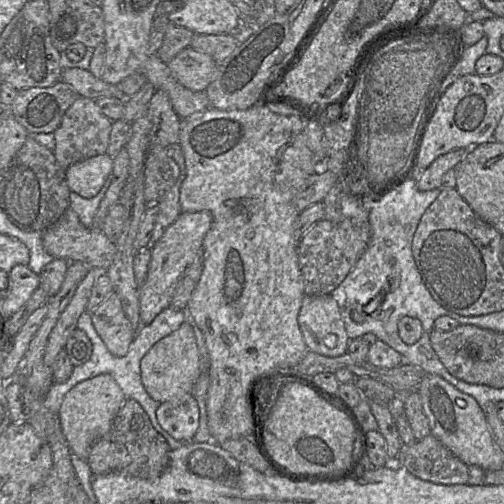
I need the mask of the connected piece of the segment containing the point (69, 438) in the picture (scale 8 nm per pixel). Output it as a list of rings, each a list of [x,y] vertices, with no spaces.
[[[100,374],[75,385],[62,401],[58,418],[71,453],[87,460],[96,440],[106,435],[126,396],[110,374]]]

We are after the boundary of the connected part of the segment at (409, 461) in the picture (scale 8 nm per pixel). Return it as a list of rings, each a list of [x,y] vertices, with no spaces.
[[[433,434],[412,445],[402,444],[395,464],[414,476],[436,484],[467,484],[468,466]]]

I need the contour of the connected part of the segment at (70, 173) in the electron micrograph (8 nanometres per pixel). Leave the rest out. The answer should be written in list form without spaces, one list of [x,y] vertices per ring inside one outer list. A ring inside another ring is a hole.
[[[95,156],[68,167],[65,170],[66,183],[70,192],[91,199],[100,192],[112,169],[113,159],[110,156]]]

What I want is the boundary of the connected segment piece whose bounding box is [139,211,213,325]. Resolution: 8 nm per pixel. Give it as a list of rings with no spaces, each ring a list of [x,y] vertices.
[[[209,211],[182,212],[161,238],[151,245],[151,260],[145,283],[139,288],[141,325],[150,324],[171,304],[176,284],[189,265],[201,256],[205,235],[210,230],[213,216]]]

